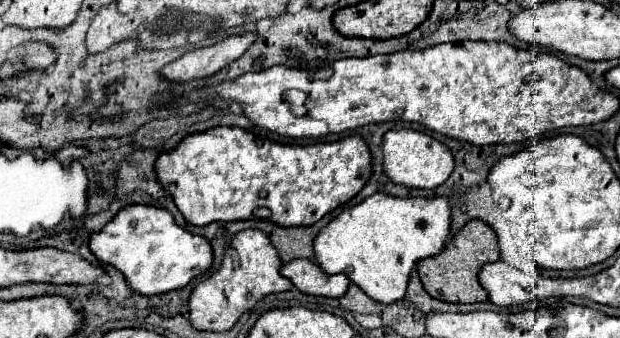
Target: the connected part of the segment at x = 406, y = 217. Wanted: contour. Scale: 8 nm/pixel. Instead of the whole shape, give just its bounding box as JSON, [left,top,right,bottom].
[313,193,449,303]

